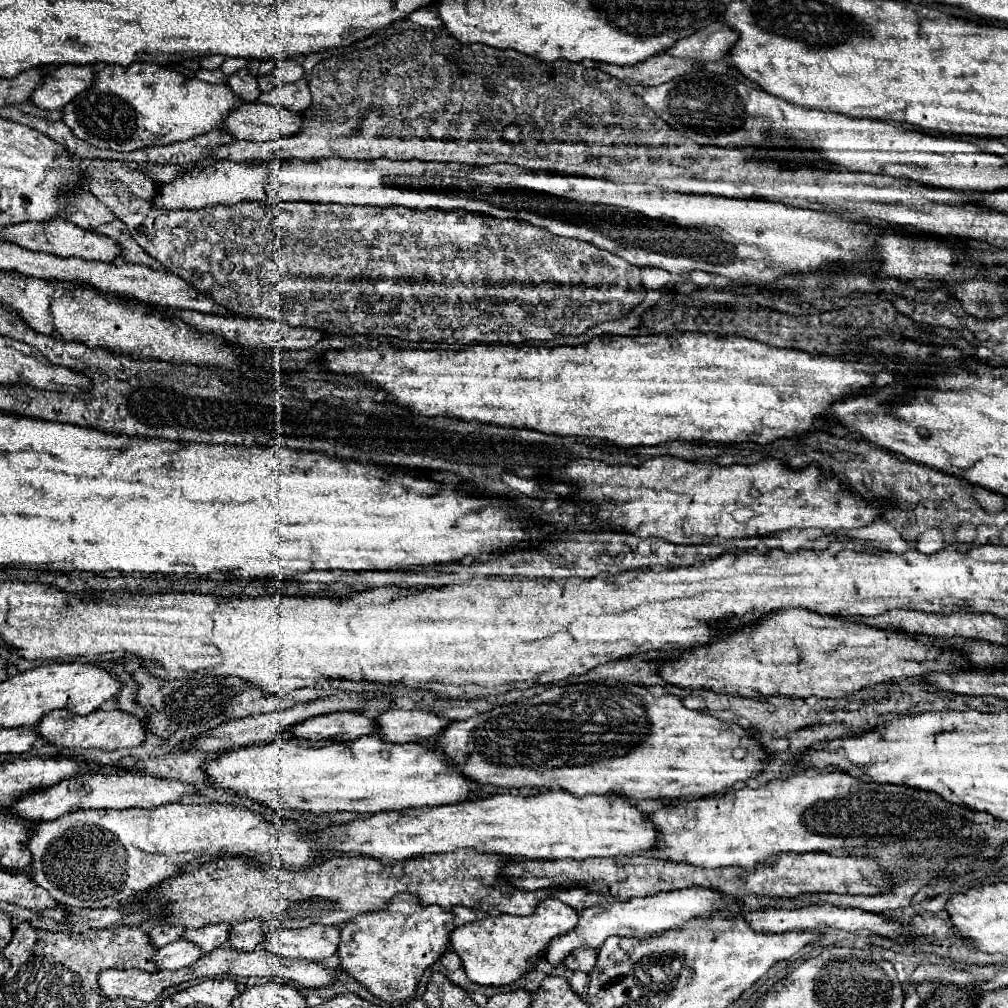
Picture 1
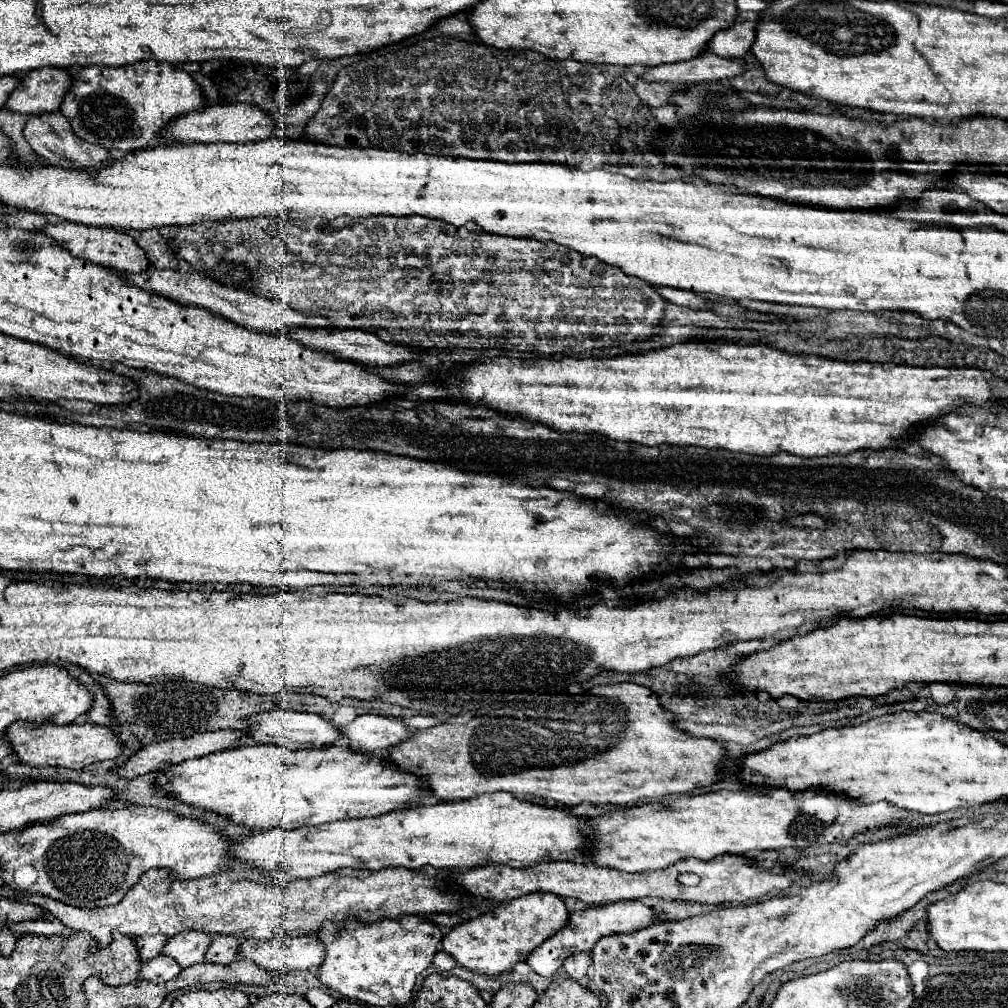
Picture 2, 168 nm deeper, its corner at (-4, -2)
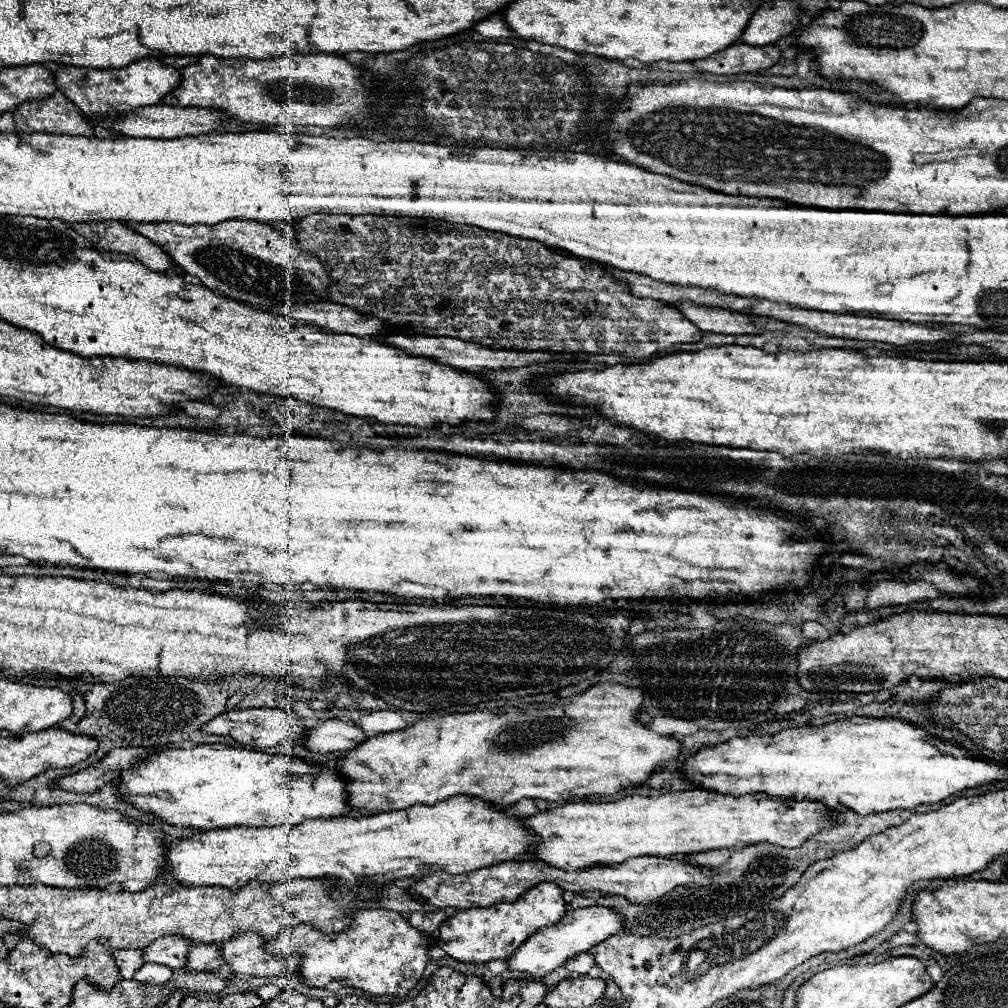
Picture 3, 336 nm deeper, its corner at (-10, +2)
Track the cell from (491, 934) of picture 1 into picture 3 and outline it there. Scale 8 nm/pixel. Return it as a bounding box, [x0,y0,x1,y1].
[436,882,566,964]

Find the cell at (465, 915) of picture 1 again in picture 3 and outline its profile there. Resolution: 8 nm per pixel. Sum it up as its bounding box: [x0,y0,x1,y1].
[408,910,448,936]

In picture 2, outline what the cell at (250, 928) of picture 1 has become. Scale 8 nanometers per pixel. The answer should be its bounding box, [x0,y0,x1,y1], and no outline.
[206,934,238,964]

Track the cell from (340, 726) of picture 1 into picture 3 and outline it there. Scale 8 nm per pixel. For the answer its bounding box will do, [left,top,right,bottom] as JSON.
[200,708,302,748]

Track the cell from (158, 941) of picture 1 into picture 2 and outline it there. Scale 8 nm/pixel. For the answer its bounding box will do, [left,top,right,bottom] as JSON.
[136,934,168,960]

